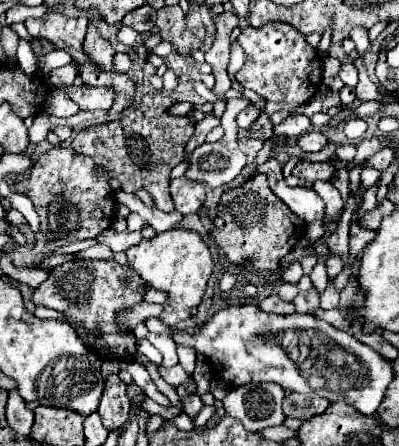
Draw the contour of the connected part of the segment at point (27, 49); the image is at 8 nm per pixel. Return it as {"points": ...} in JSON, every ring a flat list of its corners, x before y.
{"points":[[20,41,16,55,18,55,18,65,20,65,20,69,22,69,26,75,34,75,34,73,36,73,38,57,36,57,36,53,32,51,32,45,30,45,28,41]]}

